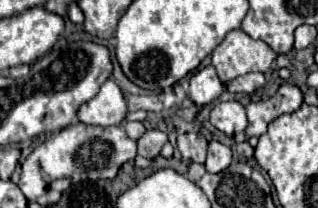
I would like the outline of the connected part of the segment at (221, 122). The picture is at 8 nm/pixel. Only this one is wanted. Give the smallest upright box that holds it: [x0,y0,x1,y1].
[210,101,248,135]

